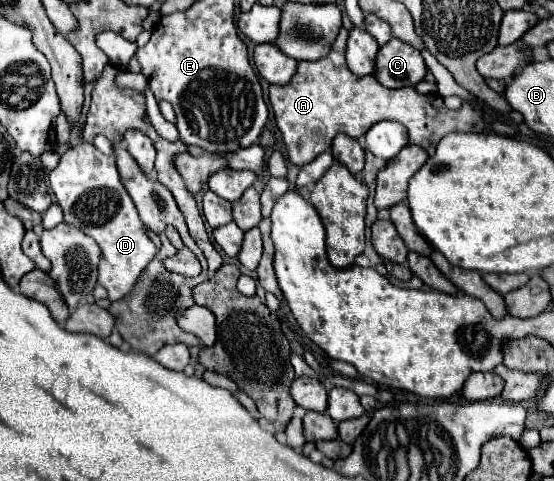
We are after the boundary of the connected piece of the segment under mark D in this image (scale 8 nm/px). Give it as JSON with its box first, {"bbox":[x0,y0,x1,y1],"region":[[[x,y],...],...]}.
{"bbox":[50,142,156,300],"region":[[[88,142],[70,148],[50,172],[50,186],[64,210],[64,222],[92,236],[102,248],[98,282],[108,290],[110,300],[124,298],[136,284],[140,272],[154,258],[156,246],[146,234],[132,198],[120,182],[116,158],[106,156]]]}

